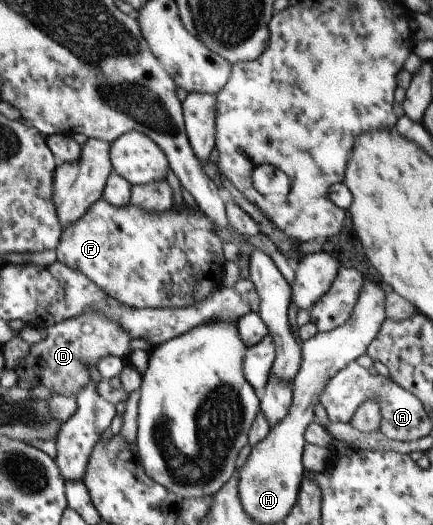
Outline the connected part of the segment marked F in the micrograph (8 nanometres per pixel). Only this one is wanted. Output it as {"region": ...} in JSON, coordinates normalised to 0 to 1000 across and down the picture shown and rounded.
{"region":[[[231,377],[180,421],[145,436],[129,474],[132,497],[162,512],[180,512],[247,560],[309,589],[411,589],[457,581],[515,547],[524,495],[515,478],[517,459],[501,448],[506,434],[457,390],[453,394],[441,398],[425,385],[413,396],[400,387],[397,398],[383,406],[346,406],[328,402],[309,387],[263,394]]]}

